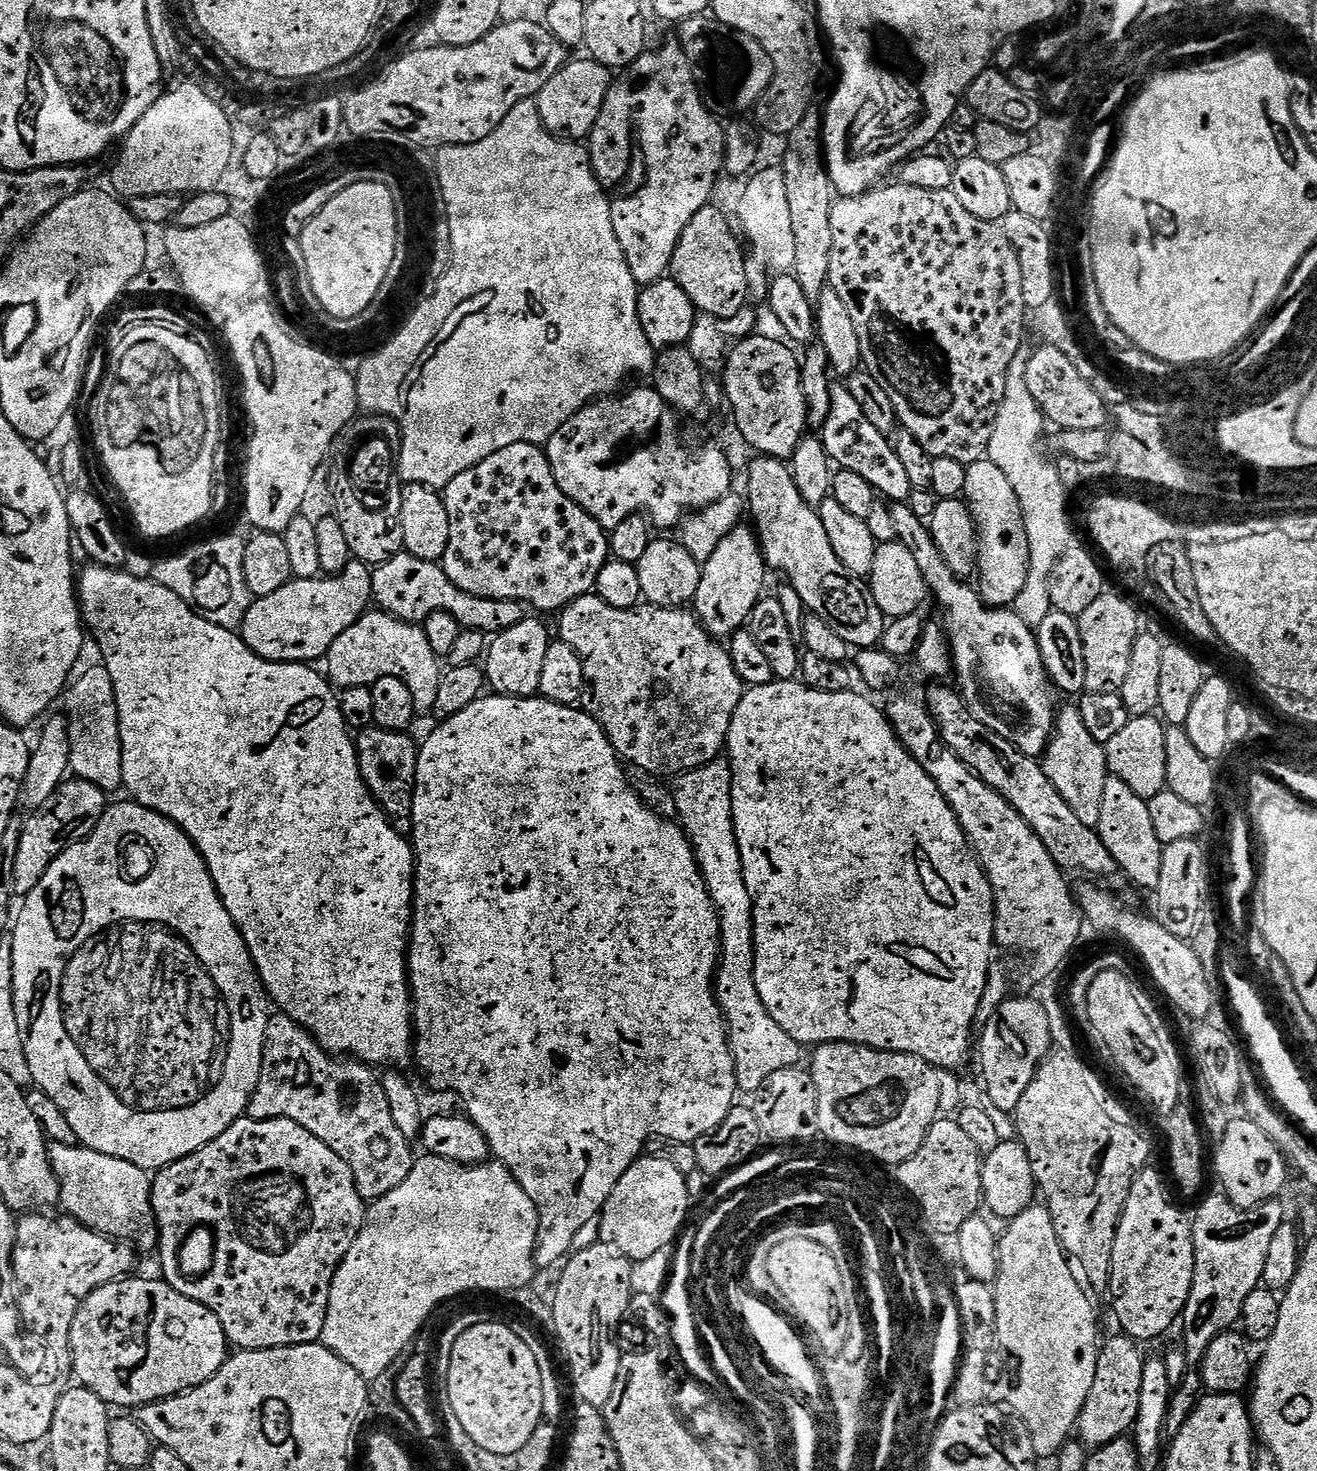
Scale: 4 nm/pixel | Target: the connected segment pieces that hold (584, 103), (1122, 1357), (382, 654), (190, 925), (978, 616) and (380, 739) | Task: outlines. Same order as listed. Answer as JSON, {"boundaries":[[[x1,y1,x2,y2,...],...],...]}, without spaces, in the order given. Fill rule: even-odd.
{"boundaries":[[[583,59,576,60,573,64,572,61,565,63,563,68,556,71,554,78,550,78,550,82,546,82,546,86,542,86,542,90,534,97,545,130,573,142,591,137,598,122,598,114,602,110,602,102,610,87,609,69,603,68,594,59]],[[1115,1334,1103,1341,1098,1354,1098,1370,1094,1370,1094,1386,1090,1386,1090,1394,1086,1394,1086,1406,1082,1406,1078,1421,1078,1436,1085,1445,1099,1446,1121,1439,1124,1432,1133,1427,1138,1414,1138,1402,1142,1390,1142,1370,1144,1369,1145,1353,1140,1353,1141,1345,1131,1336]],[[369,610,358,622,354,622,354,626,350,626,350,630,342,630,342,634,334,638,334,646,330,646,326,663,327,679,337,689,367,688,378,682,378,678,393,676,402,678,402,682,410,686,417,713,431,713,438,702,438,686,442,675,441,657,434,654,421,625,407,624,386,612]],[[135,802,127,803,113,803,105,816,100,819,95,830,86,839,81,840,80,843,73,844,71,848,66,849,48,867,46,874,42,878,42,882,38,882,38,886,34,886,34,890,30,890,30,894,23,897,21,904,24,905,21,908,19,905,18,915,15,917,14,927,10,932,12,953,14,954,12,997,14,998,14,1014,18,1018,18,1030,22,1034,22,1042,26,1050,26,1062,30,1066,32,1084,39,1091,45,1092,50,1098,54,1098,54,1102,62,1110,62,1114,66,1114,66,1122,70,1122,70,1126,74,1126,74,1134,77,1141,85,1148,93,1148,95,1152,101,1152,114,1158,122,1158,139,1168,159,1170,165,1168,168,1164,174,1163,175,1160,181,1160,190,1154,194,1154,200,1148,205,1148,214,1138,222,1135,235,1120,239,1120,245,1115,248,1102,252,1098,252,1092,260,1080,262,1058,264,1057,264,1039,266,1038,268,1017,270,1015,270,1001,268,993,264,991,264,984,260,981,260,975,256,972,256,964,252,960,252,955,248,952,246,942,242,938,242,934,238,930,234,918,230,918,230,914,226,910,226,906,216,889,216,883,212,880,208,864,205,862,202,853,196,848,196,844,177,824,165,818,162,814,158,814,149,808,144,808]],[[895,501,890,506,890,514,894,522,896,540,905,544,910,554,914,554,924,575,925,585,930,589,931,595,932,592,936,595,937,602,944,607,944,612,948,615,946,635,950,645,950,664,954,669,954,676,956,672,954,684,970,714,995,734,1008,739,1022,754,1035,758,1043,757,1056,731,1058,703,1056,704,1055,698,1052,697,1054,685,1048,679,1048,671,1042,662,1033,625,1024,622,1011,607,989,608,975,587,971,588,968,582,954,575,950,566,946,566,944,556,932,538,929,525,920,520,918,514,914,514,914,510,910,510,905,501]],[[385,728,359,729,356,741,356,757,360,763,360,773,364,784,372,792,372,796,388,819,397,825,404,826,412,819,412,799,416,793,416,771,418,770,417,741,411,740,408,732,395,732]]]}

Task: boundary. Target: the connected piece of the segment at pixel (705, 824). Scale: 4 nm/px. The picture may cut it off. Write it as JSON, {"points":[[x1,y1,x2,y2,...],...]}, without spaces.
{"points":[[717,758,711,760,708,764,704,764,701,768,680,773,671,783,672,800,676,803,677,814,675,813,675,815,678,817,685,834,688,835,688,840,692,844,692,849,696,855,696,864,700,868,702,878,706,882,706,890,714,902,716,913,720,915,720,963,716,965,716,1000,720,1004,721,1012,724,1013,724,1023,728,1026,728,1045,732,1047,732,1057,736,1063,736,1083,741,1093,749,1092,749,1094,755,1094,759,1092,760,1087,766,1082,766,1078,770,1078,770,1074,774,1074,778,1070,797,1067,801,1063,800,1052,802,1052,802,1045,794,1038,790,1038,790,1034,786,1034,786,1030,782,1030,782,1026,778,1026,778,1022,774,1022,774,1018,770,1018,770,1010,766,1010,766,1006,762,1006,762,998,758,994,758,986,754,986,754,914,752,913,750,890,746,886,746,878,742,870,742,854,740,853,738,838,734,830,734,814,732,813,732,766,728,763,727,759]]}

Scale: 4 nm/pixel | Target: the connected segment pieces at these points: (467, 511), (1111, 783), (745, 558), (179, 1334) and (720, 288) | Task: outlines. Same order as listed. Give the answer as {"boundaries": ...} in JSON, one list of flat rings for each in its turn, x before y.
{"boundaries":[[[515,444,506,446,506,450,498,450,498,454,490,454,478,466,466,470,466,474,458,474,442,489,446,514,450,514,450,542,446,546,446,554,442,561,444,573,466,594,474,594,478,598,494,598,495,600,519,600,525,605,537,608,540,612,559,613,566,605,573,604,578,598,589,595,598,582,598,574,602,574,602,566,610,559,608,547,609,533,582,506,578,506,558,486,554,478,554,470,548,461,547,451,539,444]],[[1109,775,1102,792,1102,814,1098,818,1096,832,1109,850,1119,869,1125,872,1140,888,1154,890,1162,874,1164,845,1154,834,1154,821,1150,819,1148,801,1143,800,1122,778]],[[736,527,718,542,718,550,710,558,700,573,698,590,694,601,694,611,701,624,714,638,730,638,741,631,752,616,756,603,762,599,764,588,764,553,760,551,760,541,751,527]],[[163,1278,115,1280,94,1290,82,1302,78,1314,74,1314,74,1326,70,1330,72,1370,83,1387,89,1388,98,1398,120,1410,135,1410,143,1404,153,1404,171,1396,188,1392,206,1383,224,1365,230,1355,230,1345,222,1322,209,1308,178,1294]],[[715,206,698,210,682,230,670,269,671,279,686,290,697,313,718,318,730,318,749,303,746,280,745,249,728,233,728,220]]]}

